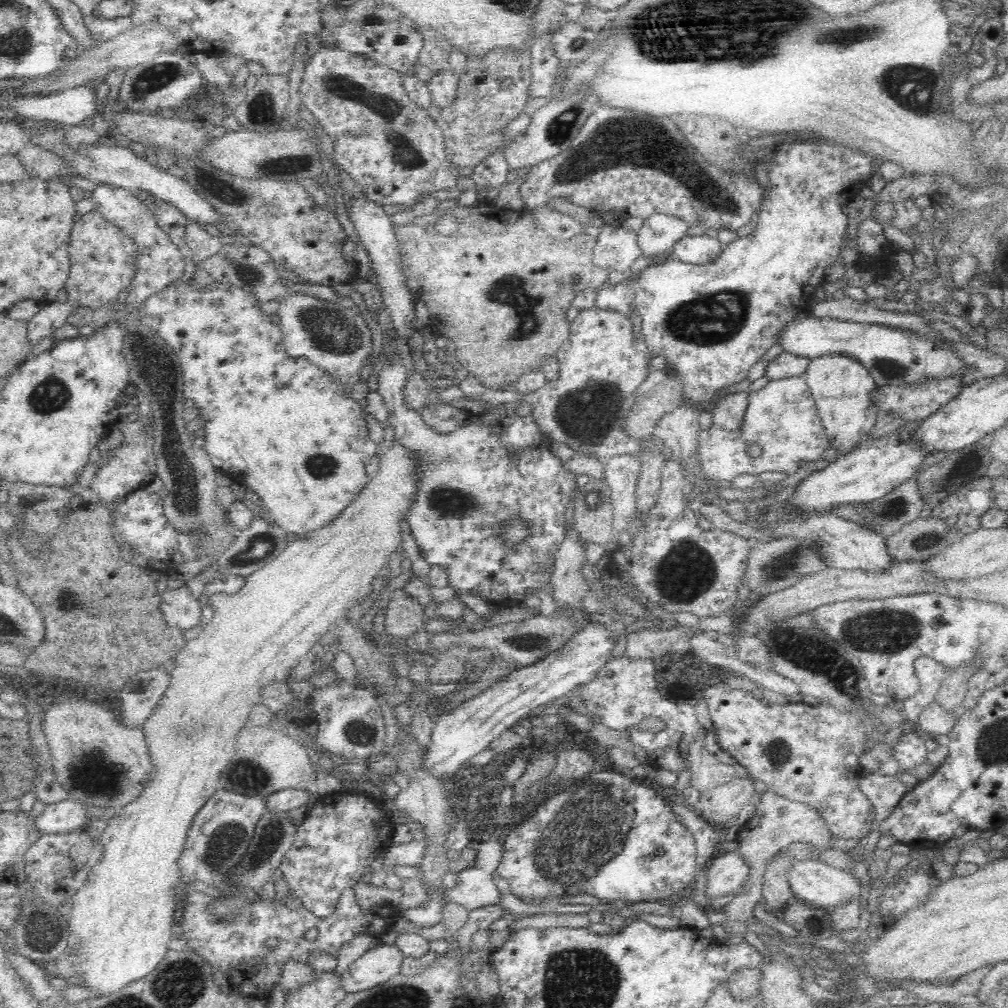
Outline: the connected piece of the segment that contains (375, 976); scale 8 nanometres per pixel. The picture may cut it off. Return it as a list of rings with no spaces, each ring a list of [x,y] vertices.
[[[386,939],[384,944],[372,948],[340,973],[342,989],[347,995],[381,986],[401,973],[404,957],[392,939]]]

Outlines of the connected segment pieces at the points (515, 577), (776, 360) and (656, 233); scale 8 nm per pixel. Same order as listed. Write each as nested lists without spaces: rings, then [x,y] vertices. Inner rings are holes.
[[[375,319],[381,329],[381,342],[379,344],[380,354],[379,361],[377,363],[378,372],[378,392],[382,395],[388,410],[390,411],[391,427],[395,433],[395,441],[398,445],[402,446],[412,457],[412,461],[416,463],[415,480],[416,482],[416,498],[414,502],[410,504],[410,508],[405,510],[405,520],[407,537],[409,539],[409,547],[411,548],[412,555],[416,559],[417,565],[424,570],[424,567],[440,566],[446,570],[448,574],[450,588],[455,588],[459,592],[468,590],[474,596],[482,598],[491,609],[493,618],[498,617],[498,613],[501,608],[512,608],[512,606],[521,606],[522,602],[528,598],[529,594],[536,594],[535,590],[540,590],[544,586],[550,586],[551,575],[555,566],[555,558],[558,550],[560,550],[560,544],[566,540],[566,530],[571,520],[570,509],[572,499],[580,485],[579,476],[575,472],[565,470],[565,455],[561,455],[559,458],[556,456],[550,456],[548,452],[548,446],[554,446],[550,439],[544,440],[545,435],[541,434],[532,416],[525,411],[525,405],[520,402],[508,402],[498,404],[498,406],[486,406],[483,408],[475,408],[475,413],[466,427],[461,427],[459,430],[454,430],[452,433],[439,434],[433,429],[430,429],[419,410],[413,408],[406,408],[403,401],[403,392],[405,384],[408,382],[408,378],[412,371],[412,367],[407,364],[407,360],[404,358],[402,342],[392,326],[389,325],[386,319]],[[508,520],[521,520],[527,524],[527,537],[524,537],[517,545],[508,545],[508,539],[504,535],[502,526],[506,526]]]
[[[774,351],[760,367],[759,373],[764,380],[776,380],[804,374],[810,366],[810,360],[811,358],[806,355],[792,354],[788,351]]]
[[[660,211],[649,214],[648,218],[643,219],[643,224],[637,241],[645,259],[669,255],[674,243],[687,236],[691,228],[686,219]]]

